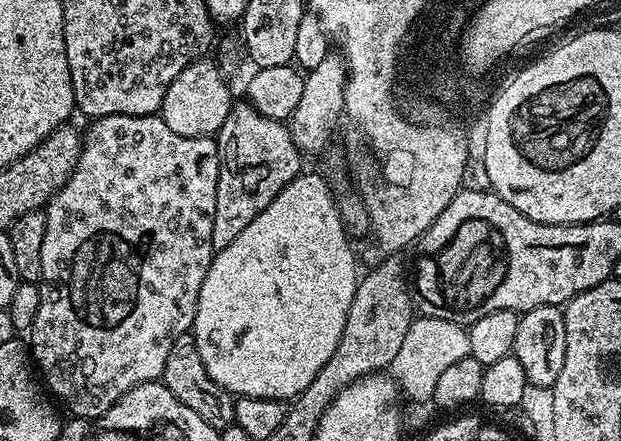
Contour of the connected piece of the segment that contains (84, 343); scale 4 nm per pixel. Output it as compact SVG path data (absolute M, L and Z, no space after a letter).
M112 114L99 116L91 124L94 125L84 132L82 152L74 172L44 205L48 230L44 230L44 246L40 249L40 310L36 310L36 322L32 322L28 333L28 351L49 395L59 401L62 399L71 417L81 418L86 422L97 421L99 416L103 416L121 396L128 394L128 390L132 390L137 384L161 381L164 362L168 362L168 350L172 350L172 342L176 342L180 334L193 329L200 286L204 286L204 274L208 274L210 259L216 251L212 246L212 218L216 218L218 181L218 142L214 136L184 138L184 134L168 130L158 114Z

